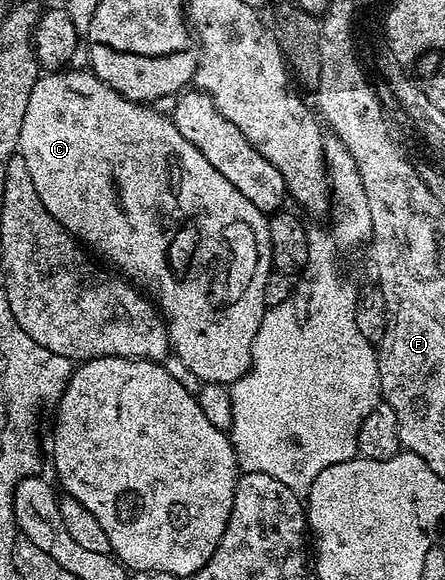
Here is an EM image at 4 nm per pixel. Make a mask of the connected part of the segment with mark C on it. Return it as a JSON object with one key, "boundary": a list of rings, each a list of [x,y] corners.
{"boundary":[[[63,68],[57,72],[46,72],[39,77],[36,88],[32,88],[28,112],[24,112],[24,124],[20,128],[18,149],[28,168],[28,176],[32,176],[32,184],[36,184],[36,196],[40,196],[50,215],[79,243],[85,244],[91,251],[99,250],[108,261],[115,262],[119,266],[117,269],[156,303],[166,324],[166,331],[170,334],[173,357],[178,357],[198,377],[199,383],[218,382],[221,386],[230,386],[250,373],[254,337],[268,309],[264,302],[264,286],[272,271],[268,218],[260,208],[256,208],[256,204],[252,204],[252,200],[247,200],[237,188],[232,188],[232,184],[228,184],[228,180],[224,180],[224,176],[220,176],[220,172],[216,172],[216,168],[204,160],[195,146],[180,136],[173,120],[154,110],[157,109],[120,96],[120,92],[104,84],[89,69]]]}

